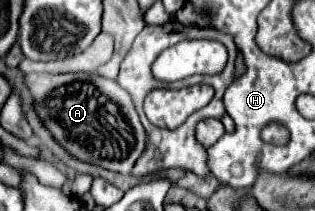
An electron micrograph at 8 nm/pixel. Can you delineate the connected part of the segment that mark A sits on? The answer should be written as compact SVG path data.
M97 72L77 74L27 74L27 86L35 96L35 106L63 148L75 158L103 166L113 172L131 172L135 160L147 146L145 128L133 106L131 94L117 80L107 80Z

